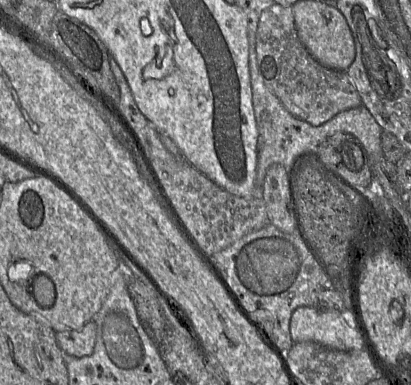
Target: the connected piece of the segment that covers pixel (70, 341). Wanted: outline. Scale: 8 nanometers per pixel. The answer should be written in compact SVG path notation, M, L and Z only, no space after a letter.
M90 321L80 330L57 332L56 342L65 357L90 356L96 342L96 324Z

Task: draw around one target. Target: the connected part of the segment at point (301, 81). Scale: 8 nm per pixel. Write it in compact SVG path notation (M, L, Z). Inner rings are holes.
M273 4L263 11L256 33L259 72L266 87L293 116L313 126L321 125L336 114L362 105L362 100L345 71L329 69L318 63L301 43L292 6Z

